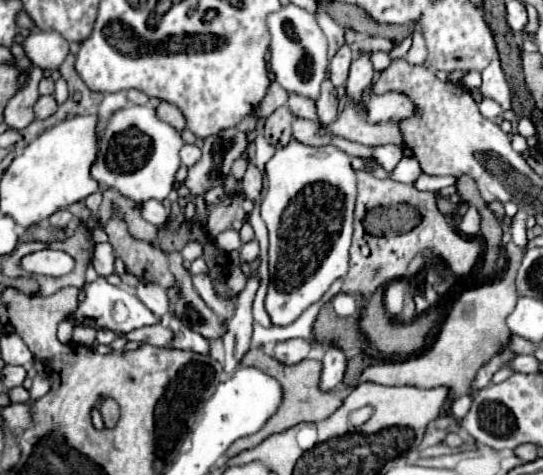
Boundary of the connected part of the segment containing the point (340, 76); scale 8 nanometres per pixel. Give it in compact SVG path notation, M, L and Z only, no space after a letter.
M344 45L344 47L334 55L334 59L330 61L330 81L332 81L336 87L342 87L342 85L346 83L350 65L352 65L352 49L350 49L348 45Z

